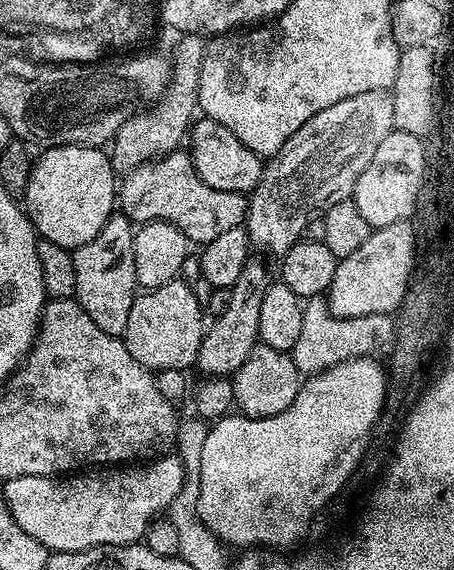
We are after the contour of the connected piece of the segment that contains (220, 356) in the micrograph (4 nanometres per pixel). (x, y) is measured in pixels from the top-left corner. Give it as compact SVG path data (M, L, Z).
M250 260L239 272L239 280L228 289L227 308L216 315L208 323L202 336L196 369L201 369L205 376L232 376L238 368L249 359L251 352L259 345L259 311L263 304L263 296L267 296L267 288L271 284L269 270L263 263Z

